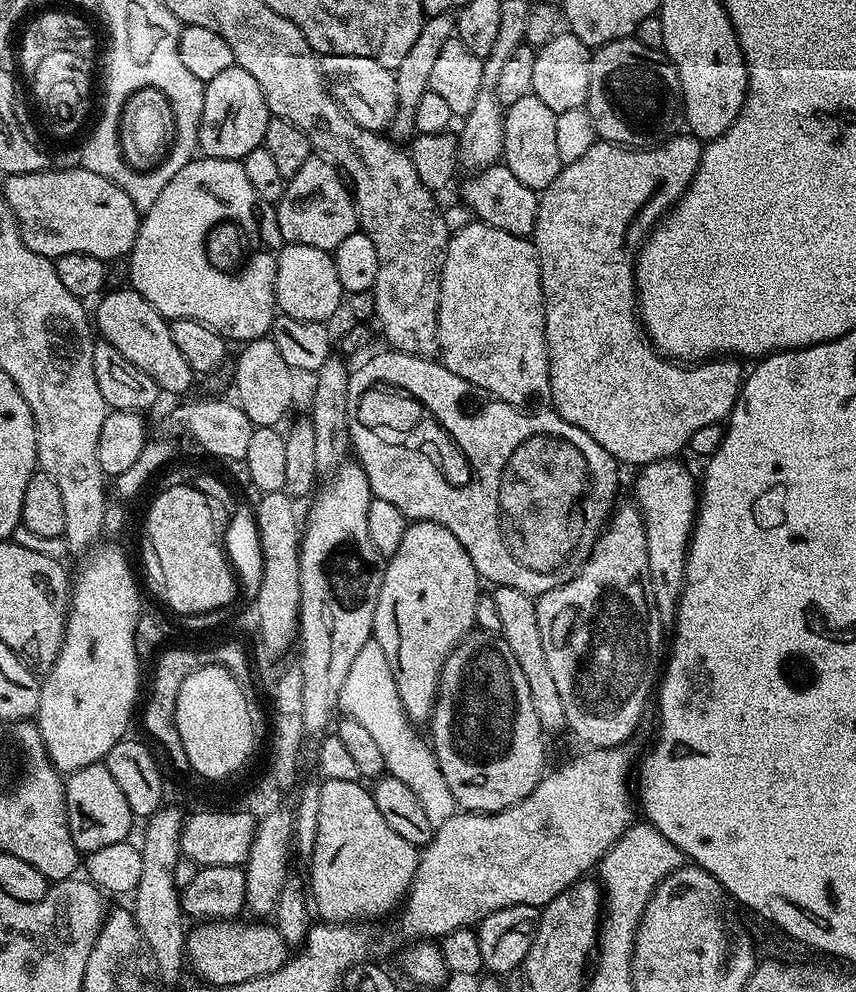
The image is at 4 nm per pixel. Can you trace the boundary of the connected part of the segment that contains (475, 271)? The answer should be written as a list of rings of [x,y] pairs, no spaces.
[[[471,222],[451,233],[440,275],[439,359],[473,389],[489,392],[503,404],[524,406],[527,400],[548,392],[550,362],[544,321],[544,295],[540,260],[531,239],[498,230],[489,224]]]

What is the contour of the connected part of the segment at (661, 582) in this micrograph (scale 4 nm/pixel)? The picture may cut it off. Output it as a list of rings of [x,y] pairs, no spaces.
[[[669,458],[650,462],[636,476],[634,503],[644,515],[646,526],[646,558],[650,558],[650,586],[658,606],[661,625],[673,623],[684,589],[684,571],[688,561],[688,543],[692,541],[692,526],[696,523],[698,480],[683,464],[683,459]]]

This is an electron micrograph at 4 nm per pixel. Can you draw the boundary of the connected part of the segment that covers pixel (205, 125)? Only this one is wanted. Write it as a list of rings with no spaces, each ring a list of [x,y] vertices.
[[[233,66],[222,70],[222,74],[210,78],[204,86],[202,122],[198,130],[199,151],[204,156],[243,161],[250,150],[263,145],[269,119],[262,86],[258,86],[258,82],[241,68]]]

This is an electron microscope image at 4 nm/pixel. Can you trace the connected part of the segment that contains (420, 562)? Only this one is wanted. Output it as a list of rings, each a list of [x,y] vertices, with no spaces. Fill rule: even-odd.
[[[425,520],[409,523],[398,550],[387,557],[382,590],[378,590],[378,606],[374,610],[372,635],[386,653],[386,662],[390,662],[390,674],[394,674],[394,686],[398,686],[398,698],[402,698],[409,720],[431,721],[442,666],[460,641],[473,631],[476,623],[474,606],[478,606],[478,598],[482,595],[480,587],[482,581],[474,562],[470,562],[470,554],[466,554],[462,542],[458,542],[458,538],[441,524]]]

